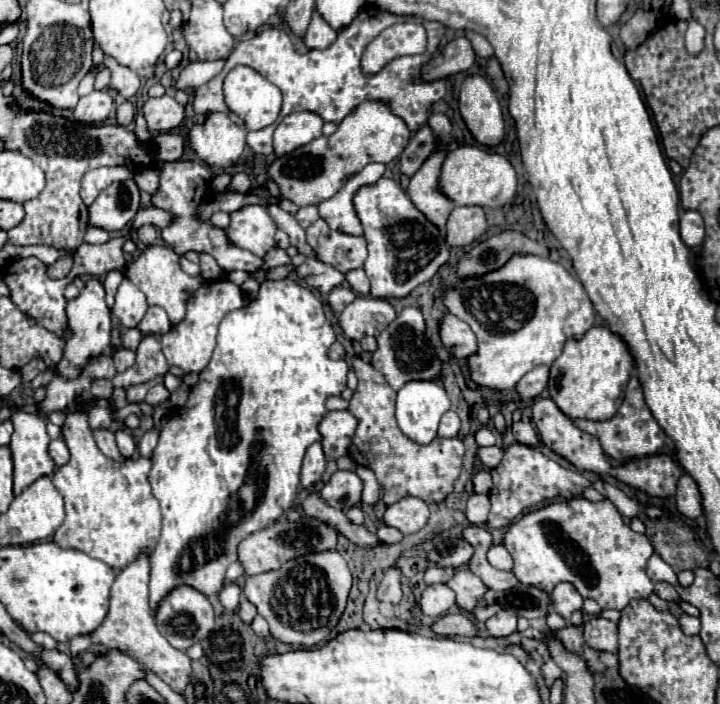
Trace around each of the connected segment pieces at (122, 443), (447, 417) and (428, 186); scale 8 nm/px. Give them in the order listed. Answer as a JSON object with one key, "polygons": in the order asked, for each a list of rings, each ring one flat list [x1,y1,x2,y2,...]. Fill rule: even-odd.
{"polygons":[[[117,429,115,431,115,439,117,439,117,447,121,451,123,457,133,457,135,455,135,441,131,437,129,431,123,431,123,429]],[[447,411,439,423,439,437,455,437,459,433,459,417,455,411]],[[435,151,421,169,411,177,407,193,413,205,437,227,445,229,445,221,453,209,453,203,439,191,439,173,445,159,443,151]]]}

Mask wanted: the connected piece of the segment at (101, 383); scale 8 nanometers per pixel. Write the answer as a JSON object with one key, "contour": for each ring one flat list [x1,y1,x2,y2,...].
{"contour":[[97,379,97,381,93,381,91,395,95,395,95,393,99,393,99,397,111,397,111,393,113,393,111,381,107,381,107,379]]}

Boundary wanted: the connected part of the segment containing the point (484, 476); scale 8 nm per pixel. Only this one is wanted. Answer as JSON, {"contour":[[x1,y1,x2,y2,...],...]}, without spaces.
{"contour":[[479,469,477,475,475,475,475,479,473,479,473,485,475,485,477,493,489,493,489,489,493,485,491,483,491,475,485,469]]}

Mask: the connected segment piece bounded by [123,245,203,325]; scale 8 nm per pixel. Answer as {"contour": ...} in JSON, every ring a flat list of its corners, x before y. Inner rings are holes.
{"contour":[[155,245,146,248,133,263,127,263,125,269,123,269,123,275,127,279,131,279,145,293,149,305,159,305,159,307,163,307,167,311,171,325,177,325,185,317,185,305,187,305,185,291,187,289,195,291,203,283,203,279,199,275,197,277,187,275,181,269,179,259,181,257,171,247,167,247,167,245]]}

